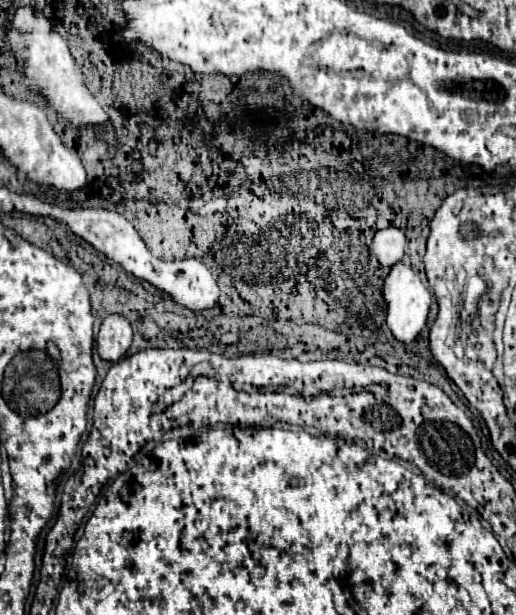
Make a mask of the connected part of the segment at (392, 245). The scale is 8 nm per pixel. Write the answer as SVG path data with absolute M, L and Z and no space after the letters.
M394 226L380 230L372 242L374 254L380 262L380 266L384 266L384 268L392 268L396 262L402 260L404 246L406 246L404 232L400 228L394 228Z

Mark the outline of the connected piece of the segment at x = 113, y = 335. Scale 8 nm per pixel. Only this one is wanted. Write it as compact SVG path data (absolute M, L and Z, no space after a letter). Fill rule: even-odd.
M118 314L106 316L96 336L100 358L116 362L126 354L130 344L132 344L132 326Z

